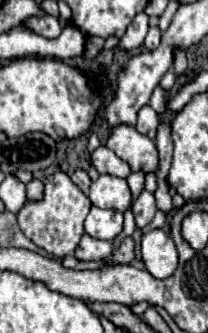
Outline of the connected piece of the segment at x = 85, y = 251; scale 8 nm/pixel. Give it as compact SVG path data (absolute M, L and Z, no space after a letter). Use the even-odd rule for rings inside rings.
M82 235L82 241L76 247L74 255L76 255L76 259L82 259L82 261L108 259L108 255L112 255L112 243L102 241L102 239L94 239L90 235Z

